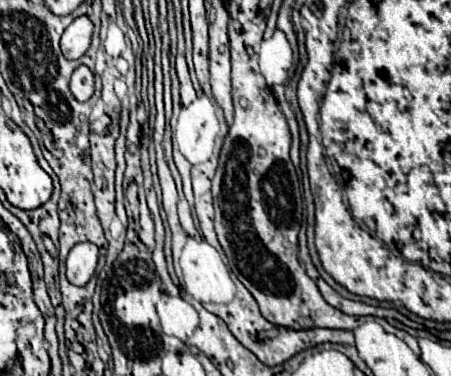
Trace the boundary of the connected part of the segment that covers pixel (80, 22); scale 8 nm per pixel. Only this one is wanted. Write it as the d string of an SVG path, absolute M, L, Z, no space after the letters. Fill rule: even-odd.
M87 16L75 18L61 36L61 52L67 60L79 60L91 44L93 24Z

